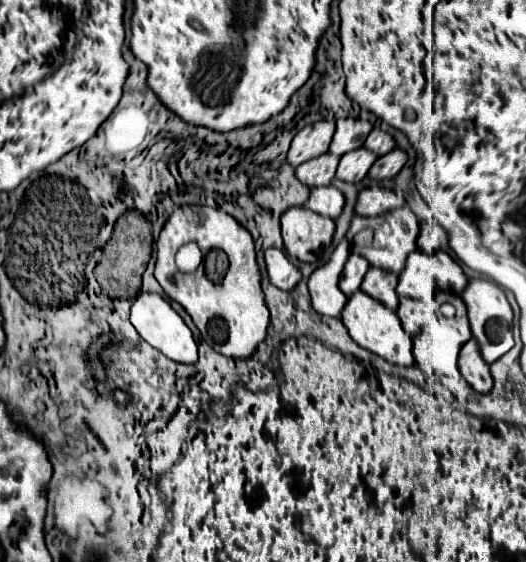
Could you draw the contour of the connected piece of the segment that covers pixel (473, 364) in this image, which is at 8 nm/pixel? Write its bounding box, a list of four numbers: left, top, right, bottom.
[458,339,492,393]

